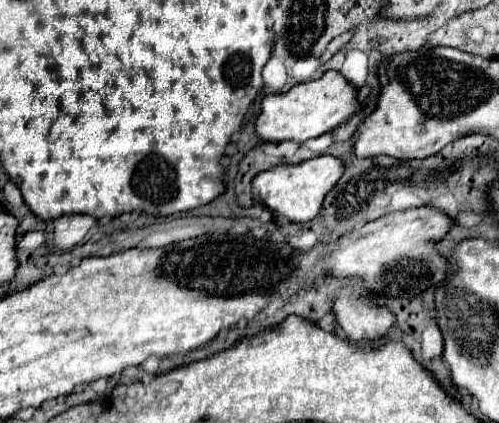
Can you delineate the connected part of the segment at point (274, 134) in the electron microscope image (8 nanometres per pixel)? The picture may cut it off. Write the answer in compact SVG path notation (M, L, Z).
M325 71L319 79L297 83L289 93L267 95L263 99L263 111L255 123L255 129L263 141L305 143L307 139L319 137L345 123L363 107L365 103L359 101L357 87L353 83L349 83L339 71Z

